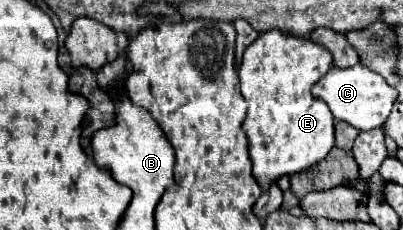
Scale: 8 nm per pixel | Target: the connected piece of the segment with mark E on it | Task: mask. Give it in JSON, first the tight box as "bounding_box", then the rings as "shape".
{"bounding_box":[240,31,334,191],"shape":[[[280,31],[262,33],[246,51],[240,65],[240,89],[248,101],[248,113],[244,119],[244,133],[248,137],[248,151],[254,163],[254,177],[262,191],[268,191],[282,175],[294,175],[320,163],[334,147],[334,117],[328,105],[310,93],[310,87],[328,73],[332,67],[332,55],[326,47],[312,43],[310,39],[284,35]]]}

